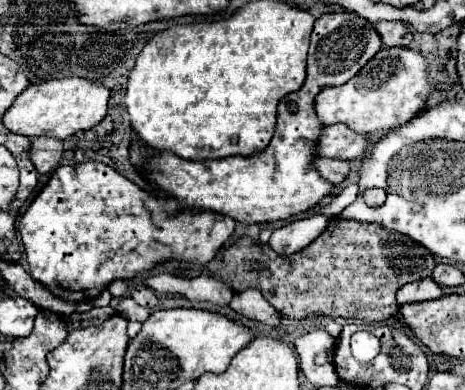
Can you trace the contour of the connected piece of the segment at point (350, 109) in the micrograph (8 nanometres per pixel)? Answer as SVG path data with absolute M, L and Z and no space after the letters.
M384 47L346 85L324 87L316 97L316 115L324 125L346 123L350 129L356 129L356 133L372 135L378 131L392 131L424 111L432 91L428 59L422 51Z

